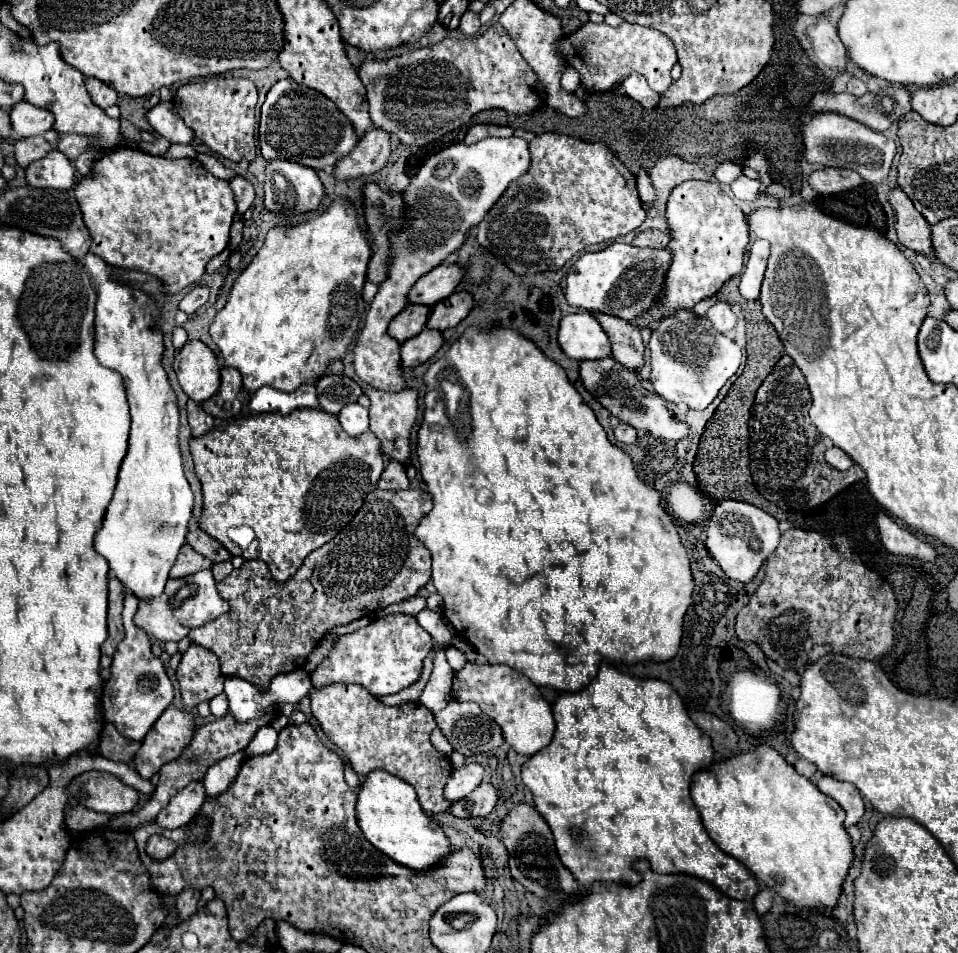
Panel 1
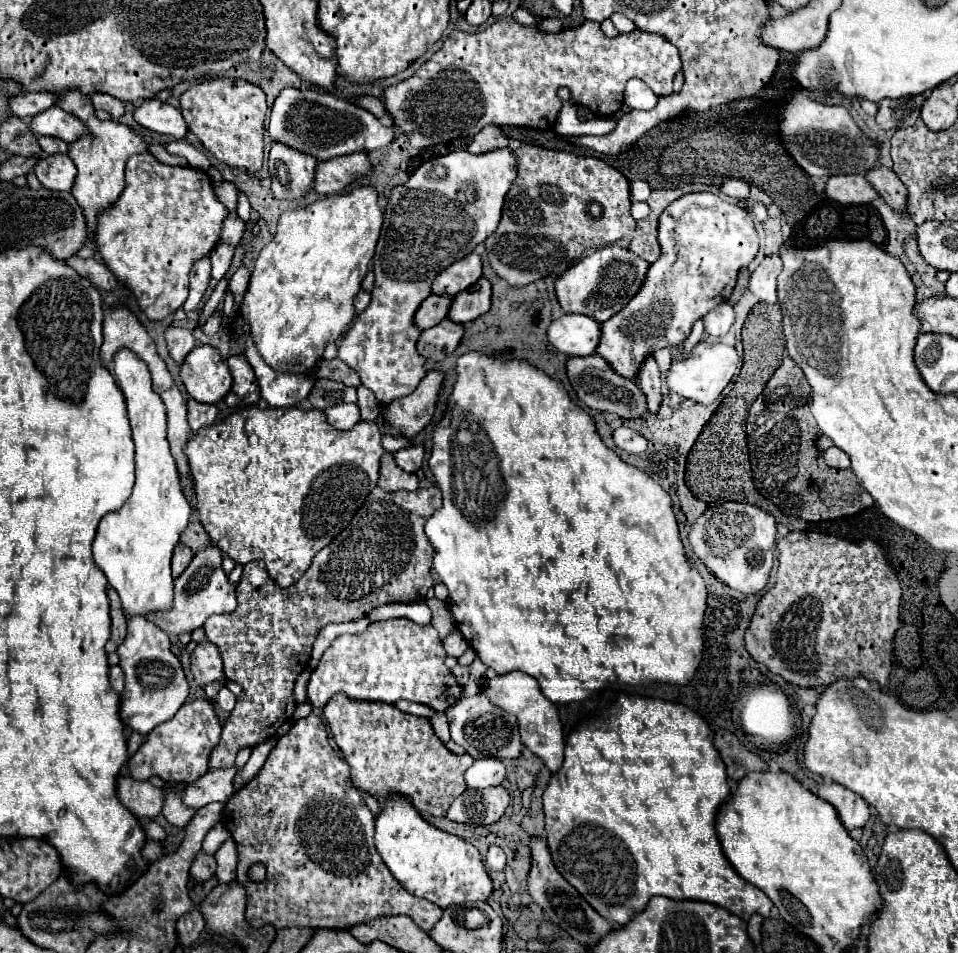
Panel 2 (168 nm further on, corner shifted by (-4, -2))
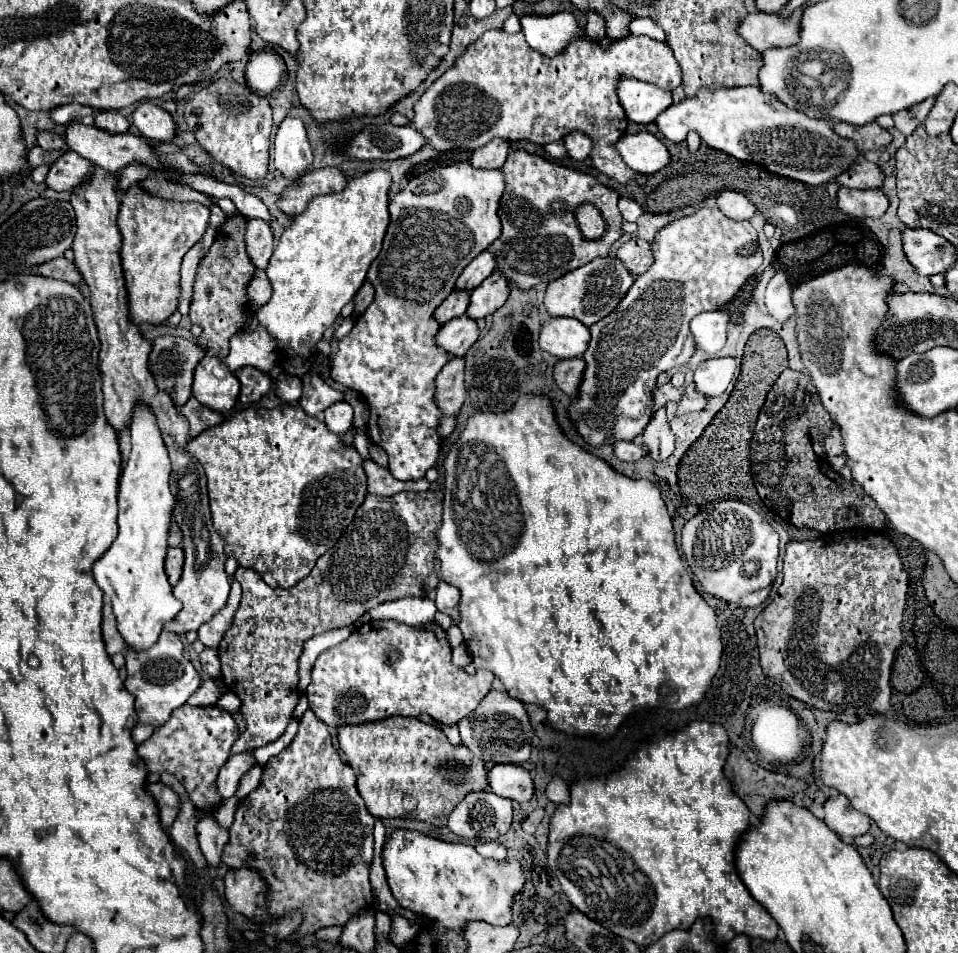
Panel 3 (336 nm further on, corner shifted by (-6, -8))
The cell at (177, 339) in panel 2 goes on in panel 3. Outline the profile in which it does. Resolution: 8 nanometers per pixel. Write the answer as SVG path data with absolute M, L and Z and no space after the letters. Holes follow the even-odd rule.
M160 336L152 342L148 370L158 390L166 390L178 408L190 398L194 368L204 356L206 350L178 336Z

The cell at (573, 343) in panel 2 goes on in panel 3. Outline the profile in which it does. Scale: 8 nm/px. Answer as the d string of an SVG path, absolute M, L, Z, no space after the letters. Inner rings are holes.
M550 318L540 328L540 348L556 358L580 358L588 342L588 328L574 318Z

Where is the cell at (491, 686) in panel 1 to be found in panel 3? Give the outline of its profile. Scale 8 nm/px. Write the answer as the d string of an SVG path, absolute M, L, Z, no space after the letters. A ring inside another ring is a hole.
M554 776L554 780L548 784L546 796L554 804L568 804L570 802L570 790L568 790L566 782L562 778L558 778L558 776Z

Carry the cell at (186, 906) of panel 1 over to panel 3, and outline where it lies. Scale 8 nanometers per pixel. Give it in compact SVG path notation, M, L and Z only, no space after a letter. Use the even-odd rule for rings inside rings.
M202 816L196 824L196 834L200 842L200 850L206 856L210 866L220 864L222 848L228 842L228 830L222 828L218 822L214 822L214 816Z

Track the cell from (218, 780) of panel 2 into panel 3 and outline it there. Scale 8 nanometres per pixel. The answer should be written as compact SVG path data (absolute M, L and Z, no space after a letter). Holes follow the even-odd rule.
M240 752L240 754L234 754L228 758L228 762L222 766L220 774L218 774L218 792L224 800L232 798L238 790L238 784L242 780L242 776L252 768L256 766L258 762L254 762L252 754L250 752Z

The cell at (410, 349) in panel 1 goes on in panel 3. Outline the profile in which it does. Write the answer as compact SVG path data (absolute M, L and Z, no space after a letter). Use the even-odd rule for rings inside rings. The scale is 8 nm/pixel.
M466 314L446 322L436 334L436 344L452 356L464 356L476 340L478 340L478 322Z

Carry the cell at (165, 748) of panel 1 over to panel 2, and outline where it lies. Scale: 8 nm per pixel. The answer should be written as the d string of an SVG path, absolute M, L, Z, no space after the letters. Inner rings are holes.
M204 700L186 702L174 718L156 726L138 752L130 758L128 768L130 776L136 780L148 780L150 776L160 776L164 782L194 782L208 770L208 758L212 748L218 744L220 738L220 724L214 712L214 706Z

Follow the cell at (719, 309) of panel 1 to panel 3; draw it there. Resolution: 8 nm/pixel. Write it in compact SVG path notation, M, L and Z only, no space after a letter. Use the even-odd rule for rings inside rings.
M702 312L692 318L690 332L694 336L696 348L716 354L724 342L726 342L726 326L728 326L728 314L726 312Z

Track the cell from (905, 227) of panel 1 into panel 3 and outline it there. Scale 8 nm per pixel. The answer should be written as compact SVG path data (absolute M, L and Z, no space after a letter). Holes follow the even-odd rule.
M858 160L846 172L842 172L842 176L836 176L834 182L838 186L846 186L846 188L868 190L868 188L880 188L882 178L884 178L884 174L876 164L872 164L868 160Z

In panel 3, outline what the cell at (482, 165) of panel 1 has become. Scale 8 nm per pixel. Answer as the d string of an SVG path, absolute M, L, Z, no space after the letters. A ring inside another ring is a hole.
M468 162L440 166L412 178L408 186L390 200L390 226L384 246L366 274L366 280L376 290L374 302L356 320L350 334L340 340L338 352L332 360L332 380L366 398L370 406L370 420L366 424L368 436L376 446L386 450L390 472L398 480L424 478L426 470L432 468L440 456L442 436L438 434L438 426L442 412L434 398L434 380L450 356L434 342L440 328L434 310L454 290L460 272L500 236L500 218L496 212L502 192L502 170L476 170Z

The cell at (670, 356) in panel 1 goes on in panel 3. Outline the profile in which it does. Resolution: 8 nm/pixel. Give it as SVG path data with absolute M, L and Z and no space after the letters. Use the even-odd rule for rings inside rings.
M734 358L706 360L694 372L696 390L706 394L706 396L718 396L728 388L734 372L736 372L736 360Z

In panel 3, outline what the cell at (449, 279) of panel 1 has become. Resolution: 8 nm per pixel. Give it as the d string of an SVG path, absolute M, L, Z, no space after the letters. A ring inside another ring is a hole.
M484 250L480 256L476 256L472 260L472 264L468 264L464 268L464 272L460 274L458 282L456 282L456 288L458 290L474 290L476 286L480 286L494 270L494 254L490 250Z

